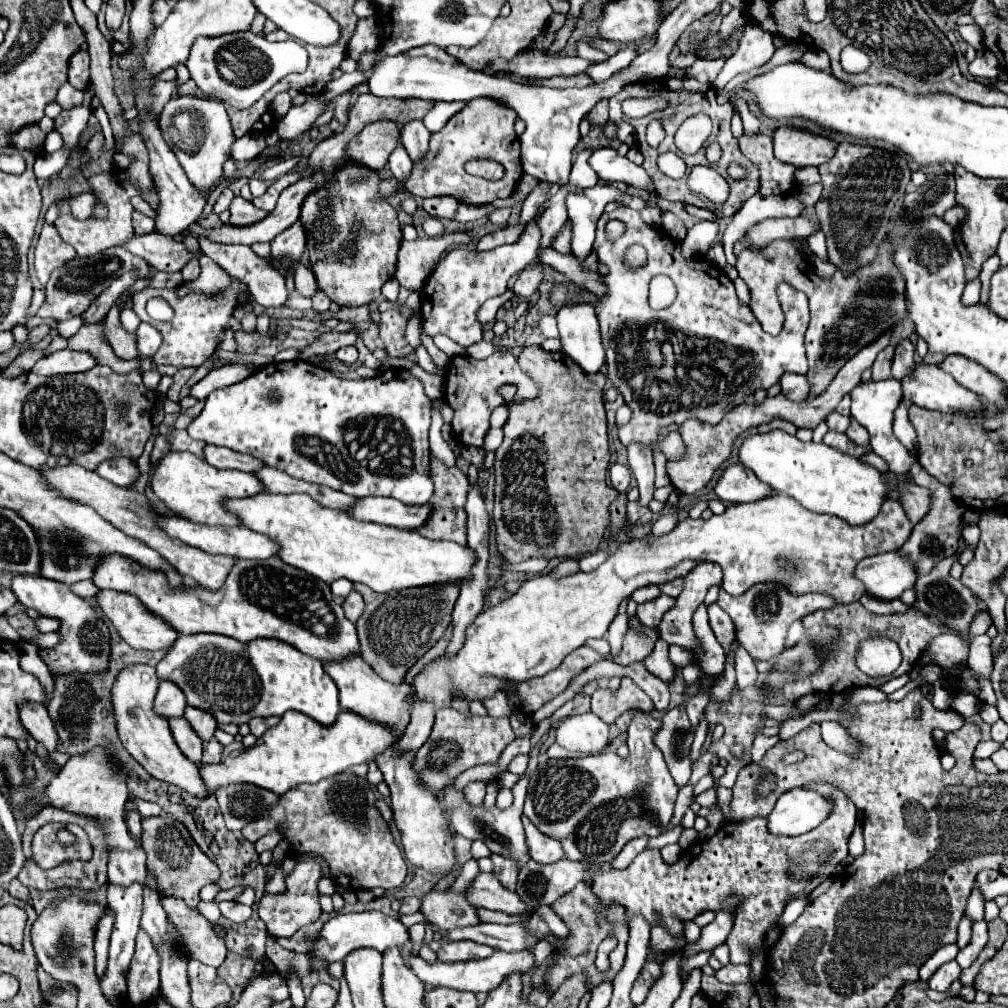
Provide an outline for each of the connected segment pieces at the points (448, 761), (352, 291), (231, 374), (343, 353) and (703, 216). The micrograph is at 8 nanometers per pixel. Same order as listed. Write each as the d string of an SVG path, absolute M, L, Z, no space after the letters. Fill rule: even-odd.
M452 708L436 710L436 722L430 738L416 752L416 770L428 788L434 792L442 790L448 782L452 782L460 772L476 766L476 764L492 764L500 758L502 750L514 740L514 730L510 726L510 718L492 718L492 716L472 716L466 718Z
M356 164L340 168L324 188L304 200L300 216L306 226L306 248L318 288L338 306L350 308L370 304L380 296L384 282L396 272L396 254L402 242L396 210L388 202L378 200L378 172L358 168ZM344 246L356 246L356 254L336 256Z
M226 364L222 368L214 368L210 370L196 386L192 386L192 396L198 400L204 400L210 392L222 388L222 386L230 386L230 384L238 384L242 382L246 376L252 376L256 370L256 366L248 366L248 364Z
M346 346L346 348L340 348L336 354L334 354L340 362L344 364L354 364L358 360L358 350L354 346Z
M684 204L684 210L686 210L688 214L692 214L692 216L696 216L696 218L701 221L710 221L717 218L710 210L705 208L696 208L696 206L692 206L692 204Z

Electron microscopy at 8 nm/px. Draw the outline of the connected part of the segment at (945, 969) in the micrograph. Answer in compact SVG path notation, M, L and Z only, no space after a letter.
M948 962L948 964L942 964L934 976L932 976L932 990L938 990L938 992L946 992L950 988L950 984L954 980L958 980L960 976L960 966L956 962Z

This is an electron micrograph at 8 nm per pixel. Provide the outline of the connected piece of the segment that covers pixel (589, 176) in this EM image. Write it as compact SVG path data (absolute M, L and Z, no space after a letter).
M586 148L586 150L582 150L580 154L578 154L578 158L576 158L576 162L574 162L574 166L572 166L572 174L570 174L570 182L572 184L576 184L576 186L596 186L598 184L598 176L596 176L596 172L590 168L590 164L588 164L588 158L592 156L592 148Z

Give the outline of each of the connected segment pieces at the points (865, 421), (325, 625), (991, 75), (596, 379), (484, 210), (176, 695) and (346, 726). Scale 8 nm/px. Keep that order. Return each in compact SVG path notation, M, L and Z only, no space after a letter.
M892 378L890 380L882 380L882 382L866 382L866 384L858 384L852 390L850 396L852 396L852 418L856 422L860 422L868 430L872 450L888 462L890 472L906 474L910 464L912 464L912 456L892 432L894 410L902 402L902 384L898 380L892 380Z
M112 554L112 556L102 558L102 562L98 564L98 568L94 572L94 584L100 590L112 588L118 592L130 592L130 594L138 596L142 600L142 604L146 604L150 608L150 612L154 612L156 616L170 622L180 634L210 632L210 634L230 636L242 644L252 642L256 638L276 638L276 640L282 640L282 642L294 646L296 650L300 650L300 652L304 652L304 654L308 654L320 662L342 660L348 656L356 656L360 652L356 626L350 620L346 620L342 606L338 606L332 600L330 586L326 582L294 568L294 566L288 566L286 562L282 562L278 558L236 560L232 572L228 574L224 588L220 588L218 592L210 592L210 590L204 590L200 586L188 586L182 592L174 592L168 586L164 574L146 570L146 568L138 566L136 562L124 558L124 556Z
M978 50L974 62L968 64L968 72L976 78L986 78L994 80L998 76L998 60L990 50Z
M526 346L518 360L522 370L538 382L540 396L532 402L510 404L510 418L504 424L504 442L496 450L494 524L498 550L510 564L530 558L580 558L592 554L598 550L610 524L608 506L618 496L618 492L606 484L606 470L610 464L602 400L606 376L602 372L586 376L566 354L546 352L540 346Z
M458 204L458 210L456 210L456 214L454 214L452 220L456 220L456 222L472 222L472 220L478 220L478 218L488 216L492 210L494 210L492 204L484 204L484 206Z
M168 680L160 682L154 710L164 718L176 718L184 714L184 706L186 706L184 692L176 684L170 684Z
M286 712L280 724L266 730L256 742L260 744L232 752L222 764L200 768L200 776L206 782L210 794L226 784L254 784L282 796L298 784L314 784L322 778L344 772L354 764L374 760L380 752L394 744L394 734L390 728L374 724L352 712L340 712L340 720L336 720L330 728L320 726L300 712Z

